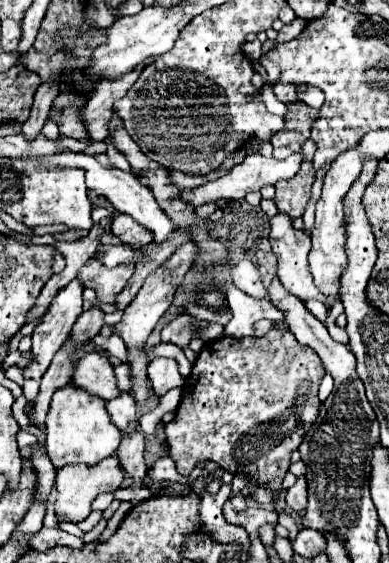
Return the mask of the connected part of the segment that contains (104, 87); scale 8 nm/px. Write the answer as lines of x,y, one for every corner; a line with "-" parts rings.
139,65
131,75
119,77
119,79
115,79
115,81
99,81
99,83
95,85
97,89
91,91
87,105
81,109
81,121
83,121
83,125
85,125
85,129
87,129
89,141
103,141
103,139
107,137
107,121
109,121
111,115
113,115
113,103
115,103
119,97
123,97
123,95
127,93
127,89
135,83
135,79
139,77
139,73
141,73
143,67
145,67
145,65

